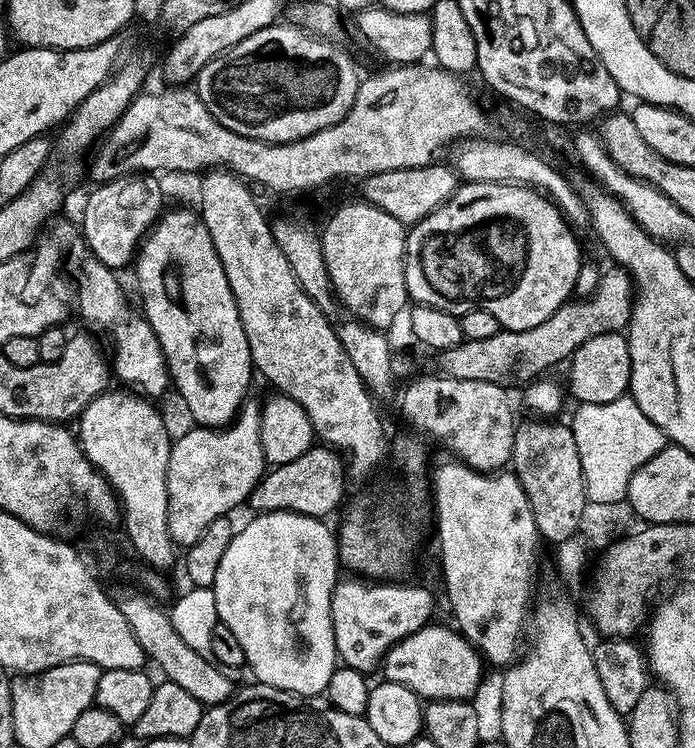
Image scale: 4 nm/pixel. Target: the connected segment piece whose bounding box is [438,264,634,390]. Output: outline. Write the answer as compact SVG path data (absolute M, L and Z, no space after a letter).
M612 264L607 270L601 271L598 288L594 290L592 296L569 299L556 313L546 322L539 326L530 326L530 330L521 332L509 332L501 330L494 334L492 338L472 341L465 339L456 348L451 348L439 353L439 371L445 376L453 376L459 380L477 380L478 382L494 382L505 390L512 390L515 384L527 386L537 378L543 377L551 370L555 364L560 364L571 358L584 342L589 342L590 338L595 338L598 334L623 331L632 316L632 306L634 303L634 285L632 278L624 267Z

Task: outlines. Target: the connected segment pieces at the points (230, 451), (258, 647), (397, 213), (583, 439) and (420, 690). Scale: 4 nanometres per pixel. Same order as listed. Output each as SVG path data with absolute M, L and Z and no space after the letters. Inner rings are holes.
M255 398L245 400L239 415L230 425L222 428L201 428L199 426L172 440L170 462L166 474L166 490L168 491L168 529L173 544L187 546L198 542L202 534L206 534L206 526L214 522L214 518L235 513L240 503L247 501L260 477L266 471L266 461L261 442L261 401Z
M261 512L253 515L253 520L244 529L237 531L232 537L230 546L226 546L226 554L222 554L222 562L218 565L218 578L212 583L212 593L216 603L216 615L219 623L224 624L238 638L238 646L242 646L242 654L247 671L252 671L257 681L265 688L276 688L279 692L292 692L295 696L320 696L327 693L330 674L338 667L336 643L334 642L334 626L332 625L332 592L336 589L338 579L338 536L327 528L325 521L318 516L307 516L297 512Z
M441 162L427 164L425 168L403 168L402 170L386 170L363 181L363 199L375 207L396 218L405 226L416 224L422 218L426 218L438 206L445 204L458 187L458 173L455 167L448 168Z
M625 394L612 402L602 404L580 404L570 427L578 448L579 461L582 462L585 497L596 504L612 504L627 499L630 478L638 467L666 447L668 439L661 428L643 414L641 407L630 394Z
M437 622L429 623L427 628L410 634L402 642L398 642L384 656L382 665L383 679L389 684L401 684L425 701L434 700L466 700L471 701L472 695L480 688L480 679L484 676L485 661L476 647L465 636L461 636L455 627L443 628Z

